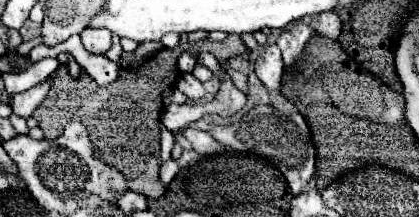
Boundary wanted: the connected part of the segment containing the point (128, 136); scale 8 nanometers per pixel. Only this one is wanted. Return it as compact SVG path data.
M183 35L181 43L175 49L161 49L159 53L149 57L143 65L139 65L137 71L123 69L119 79L109 85L97 85L93 77L87 75L85 71L81 73L79 79L71 79L67 73L67 67L59 65L53 77L49 95L35 109L33 119L37 119L45 139L55 139L61 135L67 123L81 121L89 129L101 159L115 165L127 177L129 187L133 191L145 197L157 199L165 193L165 189L159 183L159 139L161 139L159 113L163 111L163 91L175 87L181 75L177 67L177 59L183 51L189 51L191 55L211 53L219 61L227 61L231 55L239 55L247 51L247 45L237 35L229 35L221 43L197 41L195 45L191 45Z

